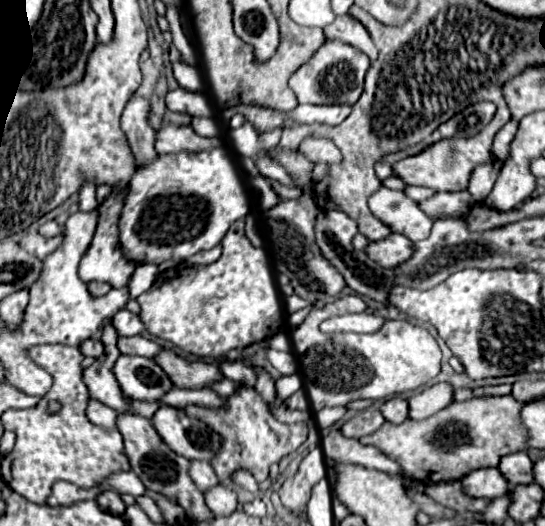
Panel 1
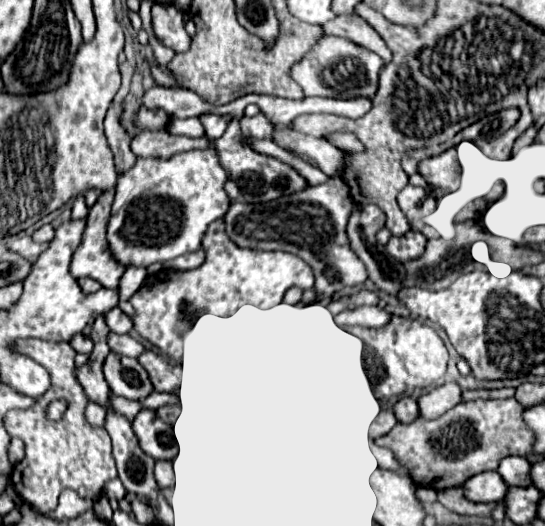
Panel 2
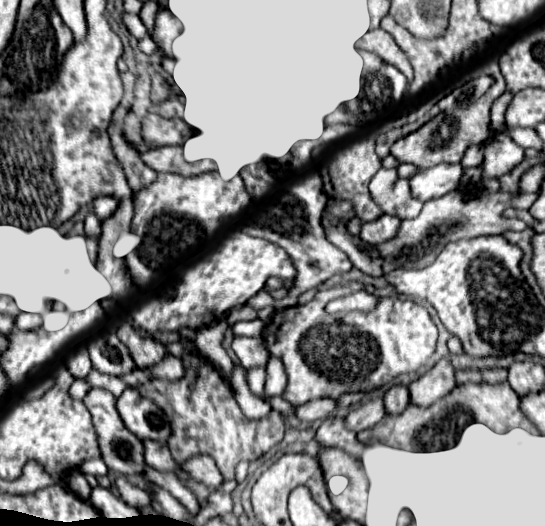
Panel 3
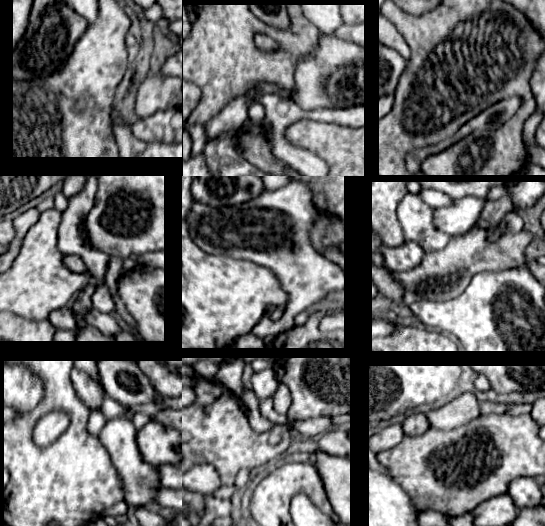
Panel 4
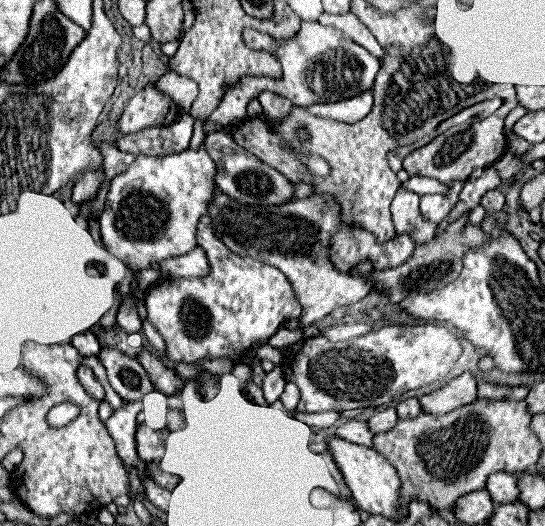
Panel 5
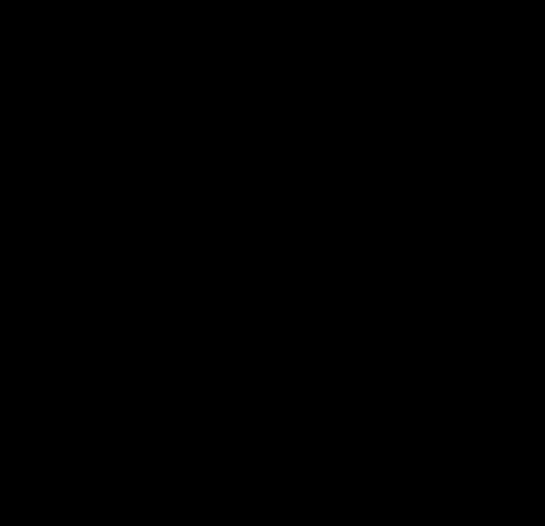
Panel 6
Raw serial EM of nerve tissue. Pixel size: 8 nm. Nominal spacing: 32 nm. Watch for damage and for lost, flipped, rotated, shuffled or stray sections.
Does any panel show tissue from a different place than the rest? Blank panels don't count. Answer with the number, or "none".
none

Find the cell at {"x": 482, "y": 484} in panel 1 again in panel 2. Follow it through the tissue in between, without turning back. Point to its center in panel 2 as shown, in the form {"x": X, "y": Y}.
{"x": 486, "y": 487}

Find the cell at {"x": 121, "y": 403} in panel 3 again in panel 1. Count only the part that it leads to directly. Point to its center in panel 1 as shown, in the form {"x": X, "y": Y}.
{"x": 189, "y": 439}

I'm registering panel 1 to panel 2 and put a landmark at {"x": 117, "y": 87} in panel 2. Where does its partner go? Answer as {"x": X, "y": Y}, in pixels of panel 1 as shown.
{"x": 136, "y": 86}

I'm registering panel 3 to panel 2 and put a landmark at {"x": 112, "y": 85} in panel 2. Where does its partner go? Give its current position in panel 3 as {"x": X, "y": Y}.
{"x": 114, "y": 93}

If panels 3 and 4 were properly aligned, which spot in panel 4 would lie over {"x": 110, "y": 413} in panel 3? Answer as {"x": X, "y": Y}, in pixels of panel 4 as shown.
{"x": 130, "y": 448}

